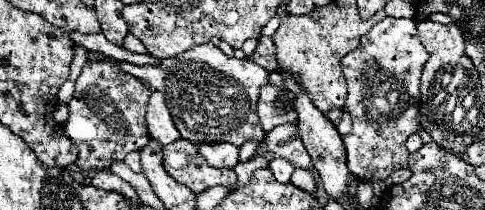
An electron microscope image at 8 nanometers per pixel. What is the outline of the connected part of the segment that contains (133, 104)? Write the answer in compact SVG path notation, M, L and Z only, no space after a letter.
M113 58L91 60L83 66L81 76L75 82L75 96L67 104L69 118L63 124L65 134L79 148L77 166L83 170L105 170L115 160L123 160L133 150L143 150L151 140L145 112L149 104L151 88L139 78L123 72Z

